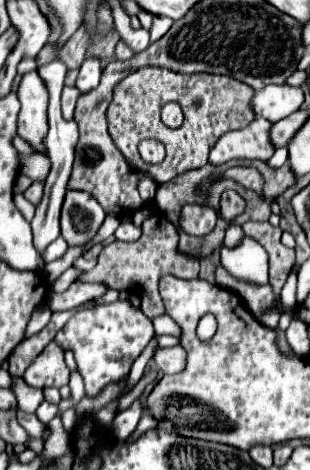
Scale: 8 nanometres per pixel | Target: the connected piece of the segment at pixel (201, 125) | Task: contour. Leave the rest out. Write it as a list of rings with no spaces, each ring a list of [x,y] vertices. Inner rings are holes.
[[[144,67],[130,73],[114,87],[114,99],[106,111],[108,133],[134,169],[148,171],[154,181],[162,185],[186,171],[204,167],[208,163],[210,147],[220,139],[220,135],[246,127],[254,119],[250,109],[252,95],[252,87],[232,77],[212,73],[186,75],[164,67]],[[170,101],[176,101],[184,111],[184,123],[180,129],[170,129],[160,119],[160,109]],[[142,139],[158,139],[166,145],[166,159],[160,165],[150,165],[140,159],[138,143]]]

